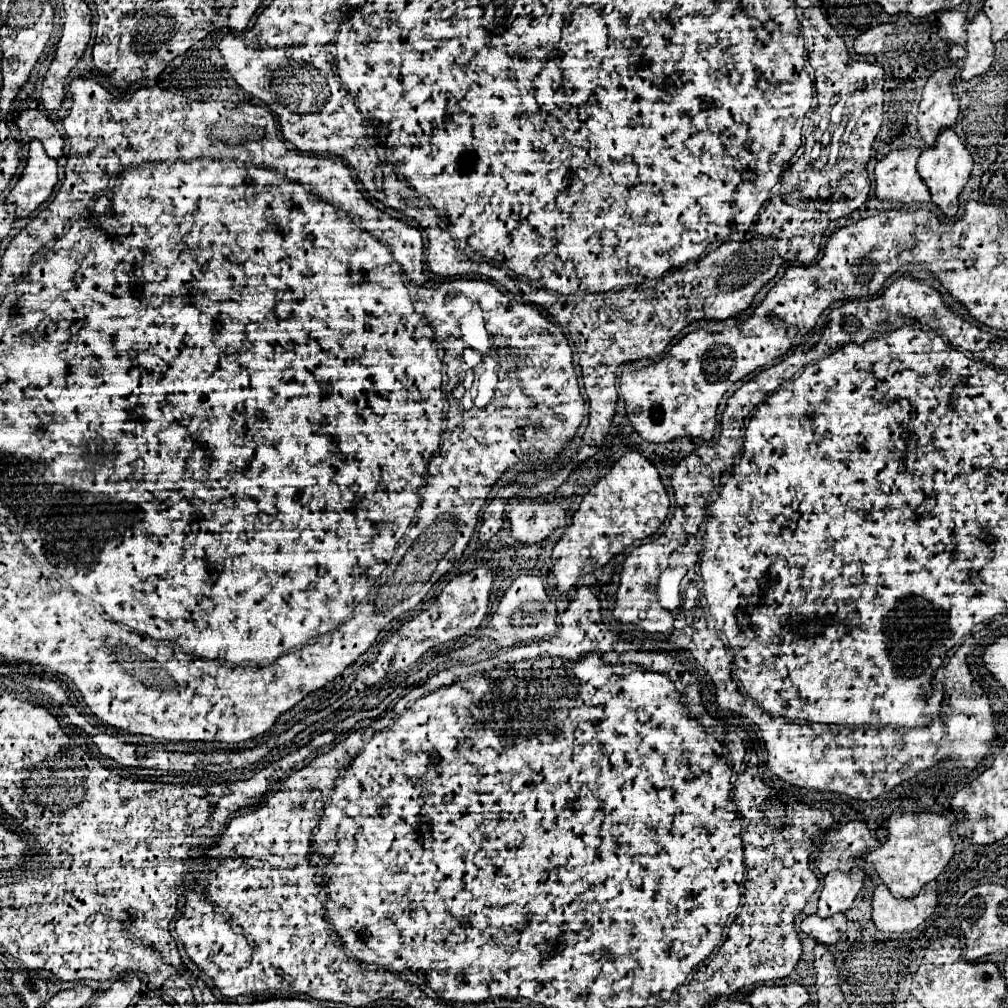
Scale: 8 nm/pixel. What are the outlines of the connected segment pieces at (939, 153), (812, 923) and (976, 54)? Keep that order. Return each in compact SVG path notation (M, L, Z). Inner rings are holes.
M945 128L943 132L939 132L935 146L925 148L919 156L917 162L917 170L923 178L923 182L927 184L929 192L931 192L931 200L933 204L937 204L945 216L955 216L959 210L959 192L963 190L963 186L967 184L969 176L971 176L971 168L973 168L973 158L969 154L969 150L965 148L965 144L961 142L961 138L957 136L957 132L953 128Z
M813 914L813 916L807 916L799 924L799 928L805 934L813 936L819 944L829 946L829 944L835 944L841 938L841 934L845 932L845 924L847 924L845 914L835 914L831 918L821 918L821 916Z
M981 10L967 28L967 56L961 68L961 78L963 80L971 80L973 76L983 74L991 62L993 62L993 52L995 52L995 44L989 38L991 34L991 24L989 18L985 16L985 12Z

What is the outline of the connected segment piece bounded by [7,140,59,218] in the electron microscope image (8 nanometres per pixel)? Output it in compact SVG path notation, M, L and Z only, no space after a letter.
M31 140L27 164L9 192L7 202L15 202L17 216L27 218L51 196L57 180L57 160L47 156L41 140Z

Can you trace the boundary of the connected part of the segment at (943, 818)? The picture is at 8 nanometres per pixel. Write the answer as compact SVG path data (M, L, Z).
M895 812L889 822L887 822L887 842L871 852L867 852L863 858L875 864L877 874L881 880L887 884L891 894L895 898L911 898L917 896L919 890L935 880L941 870L947 866L955 852L955 844L951 838L951 826L957 822L963 815L961 813L943 813L935 812Z

